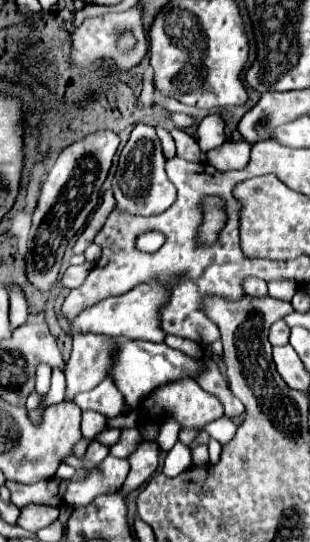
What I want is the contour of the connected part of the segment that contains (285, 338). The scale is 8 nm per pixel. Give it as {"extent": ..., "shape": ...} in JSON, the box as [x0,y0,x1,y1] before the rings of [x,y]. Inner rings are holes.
{"extent":[269,321,289,345],"shape":[[[283,321],[273,323],[271,331],[269,331],[269,341],[271,341],[271,345],[287,345],[289,343],[289,327]]]}

